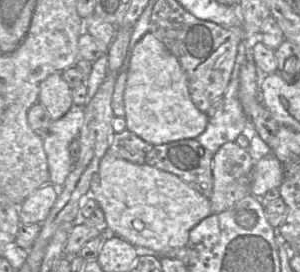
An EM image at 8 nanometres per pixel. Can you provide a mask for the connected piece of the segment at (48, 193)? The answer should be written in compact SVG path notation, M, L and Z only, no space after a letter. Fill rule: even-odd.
M49 181L28 196L19 206L21 225L42 224L57 200L59 188Z

